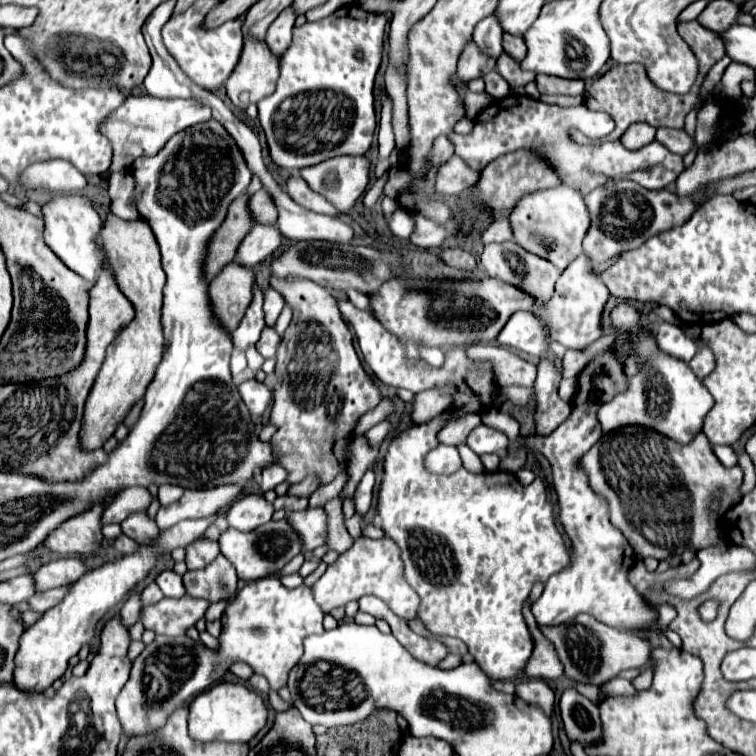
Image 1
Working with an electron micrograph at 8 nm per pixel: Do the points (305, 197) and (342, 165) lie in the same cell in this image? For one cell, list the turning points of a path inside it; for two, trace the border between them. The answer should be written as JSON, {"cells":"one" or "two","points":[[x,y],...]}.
{"cells":"two","points":[[299,172],[300,177],[305,180],[309,188],[313,192],[324,196],[342,215]]}

